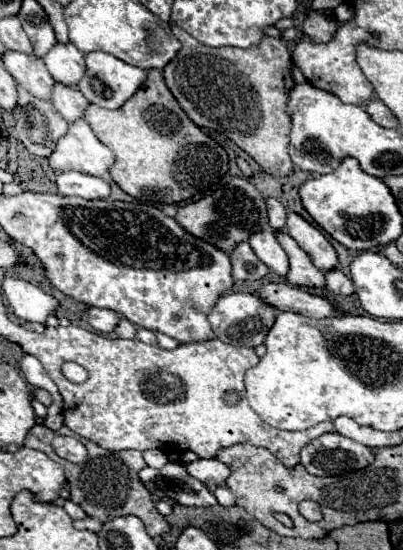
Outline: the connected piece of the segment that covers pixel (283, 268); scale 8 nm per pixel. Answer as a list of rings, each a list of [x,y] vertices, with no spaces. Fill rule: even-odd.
[[[258,231],[258,233],[254,233],[254,237],[250,237],[248,243],[262,263],[266,263],[276,275],[286,277],[288,257],[286,257],[284,249],[280,247],[280,243],[276,241],[272,231]]]

